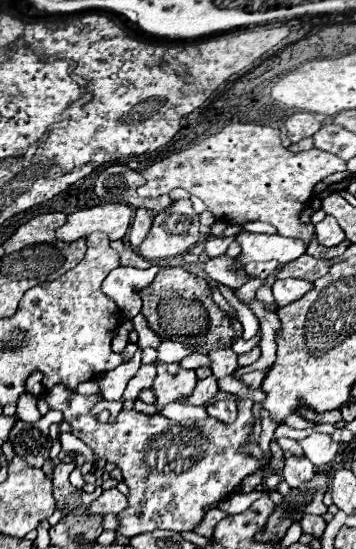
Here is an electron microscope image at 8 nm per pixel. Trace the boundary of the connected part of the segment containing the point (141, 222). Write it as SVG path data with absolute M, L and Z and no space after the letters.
M138 209L136 215L134 215L134 221L132 221L132 227L130 227L130 245L136 249L144 239L146 235L150 233L150 227L152 227L152 213L146 211L146 209Z

